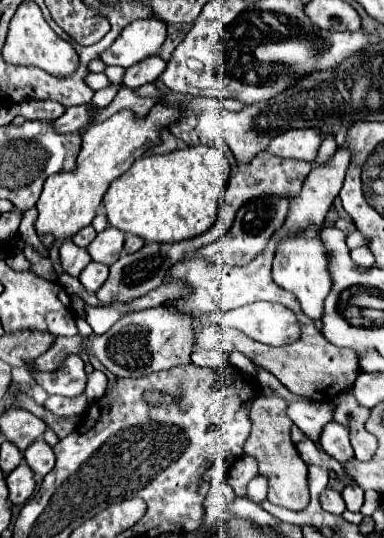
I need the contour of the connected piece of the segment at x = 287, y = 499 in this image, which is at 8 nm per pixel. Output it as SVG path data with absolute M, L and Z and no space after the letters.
M262 389L260 397L254 401L250 419L252 419L252 431L250 437L246 439L244 453L252 455L258 461L258 467L264 477L270 479L270 489L268 489L268 501L292 511L302 511L310 503L310 493L308 493L308 465L300 459L296 445L290 439L290 427L292 421L286 415L288 401L276 395L272 389Z

